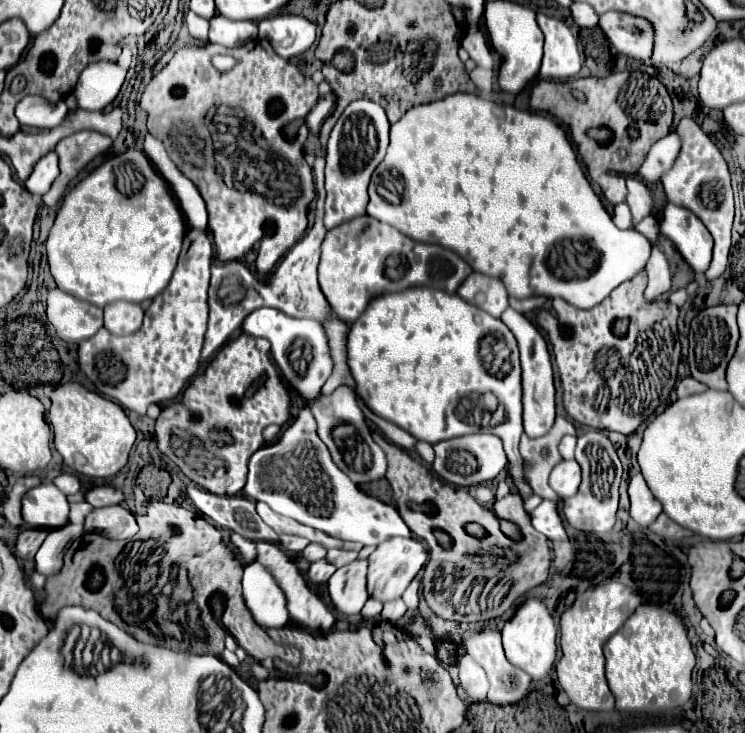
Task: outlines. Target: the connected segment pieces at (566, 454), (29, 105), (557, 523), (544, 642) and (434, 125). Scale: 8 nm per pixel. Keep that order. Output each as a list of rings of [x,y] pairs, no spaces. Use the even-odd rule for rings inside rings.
[[[566,435],[566,437],[560,441],[560,455],[562,455],[564,459],[574,459],[574,449],[576,449],[576,437]]]
[[[26,95],[16,105],[16,117],[24,125],[32,125],[38,129],[50,129],[56,127],[68,113],[68,107],[64,101],[60,105],[48,103],[44,97],[38,95]]]
[[[542,501],[536,507],[536,511],[532,511],[530,517],[532,517],[532,525],[536,527],[536,531],[544,533],[550,541],[568,541],[556,501]]]
[[[526,599],[524,605],[516,611],[516,615],[502,629],[502,643],[504,643],[506,659],[514,667],[526,671],[532,677],[532,681],[540,681],[548,677],[548,673],[552,671],[554,661],[556,661],[556,651],[558,651],[556,639],[558,639],[556,623],[540,599]]]
[[[456,93],[456,95],[450,95],[442,101],[428,103],[428,105],[418,105],[418,107],[412,107],[410,111],[406,111],[406,115],[398,123],[394,123],[392,129],[390,129],[388,153],[386,153],[384,161],[380,163],[376,175],[372,175],[372,181],[370,181],[370,187],[368,187],[368,193],[370,193],[368,215],[370,217],[396,227],[400,233],[404,233],[406,237],[410,237],[418,243],[420,241],[422,243],[436,243],[436,245],[442,245],[442,247],[448,247],[448,249],[456,251],[460,257],[464,257],[464,261],[474,271],[490,275],[490,277],[498,277],[506,285],[506,291],[512,297],[518,297],[518,299],[526,299],[526,297],[534,297],[534,295],[546,295],[546,297],[564,295],[564,299],[570,305],[574,305],[578,309],[592,309],[598,303],[602,303],[612,293],[612,289],[616,289],[624,281],[634,279],[640,271],[644,271],[644,267],[650,259],[650,249],[656,245],[656,241],[660,237],[660,225],[658,225],[658,219],[654,215],[644,217],[634,227],[636,231],[622,231],[612,223],[612,217],[608,215],[608,211],[604,209],[600,197],[596,195],[590,181],[586,179],[586,175],[584,175],[584,171],[582,171],[582,167],[576,159],[576,153],[574,153],[574,149],[572,149],[570,141],[566,139],[566,133],[562,131],[560,125],[556,125],[548,117],[534,115],[534,113],[528,113],[528,111],[518,111],[510,105],[502,107],[502,105],[486,101],[478,95],[470,95],[470,93]],[[392,169],[396,169],[400,173],[402,187],[404,187],[402,193],[400,193],[398,203],[390,203],[384,197],[380,197],[378,189],[376,189],[376,179],[374,179],[376,175],[382,175],[384,171],[392,171]]]

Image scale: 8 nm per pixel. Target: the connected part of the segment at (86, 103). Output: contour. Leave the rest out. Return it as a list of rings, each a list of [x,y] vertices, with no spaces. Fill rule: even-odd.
[[[118,61],[90,63],[80,74],[74,89],[78,109],[102,111],[108,107],[120,93],[126,73],[128,69],[118,65]]]

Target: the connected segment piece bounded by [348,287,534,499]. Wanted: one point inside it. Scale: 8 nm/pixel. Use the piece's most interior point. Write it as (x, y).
(414, 355)

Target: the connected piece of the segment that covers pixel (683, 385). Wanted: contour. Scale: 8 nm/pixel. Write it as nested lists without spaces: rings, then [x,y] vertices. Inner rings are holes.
[[[692,377],[682,379],[680,385],[678,385],[678,397],[688,397],[688,395],[692,395],[692,393],[702,393],[702,391],[706,391],[706,387],[700,385],[700,383],[698,383],[696,379],[692,379]]]

